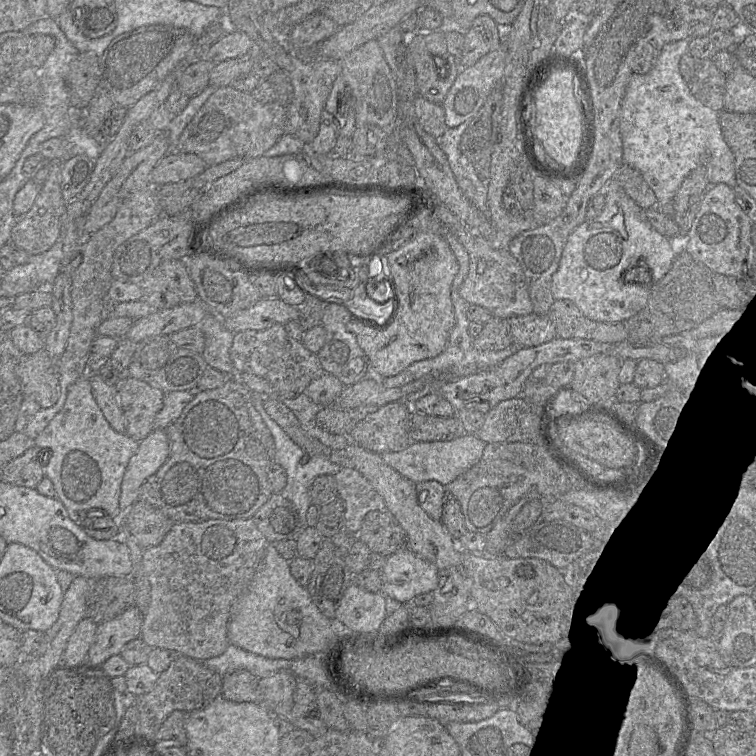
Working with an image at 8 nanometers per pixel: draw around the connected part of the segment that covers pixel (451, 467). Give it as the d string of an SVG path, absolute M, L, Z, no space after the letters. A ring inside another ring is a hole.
M465 434L450 441L412 442L402 451L380 455L387 465L415 484L437 481L447 486L480 461L485 446L486 443L475 434Z

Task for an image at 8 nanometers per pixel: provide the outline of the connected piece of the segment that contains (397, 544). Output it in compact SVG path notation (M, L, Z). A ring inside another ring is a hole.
M388 510L370 511L356 534L370 550L388 557L407 547L407 535L396 517Z

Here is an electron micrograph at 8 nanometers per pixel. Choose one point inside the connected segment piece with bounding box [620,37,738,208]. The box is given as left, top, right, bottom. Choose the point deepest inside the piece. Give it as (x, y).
(667, 133)

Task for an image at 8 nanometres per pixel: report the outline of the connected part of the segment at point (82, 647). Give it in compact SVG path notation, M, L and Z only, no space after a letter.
M88 617L78 624L68 640L60 667L78 669L87 662L88 651L94 641L97 627L98 624Z

